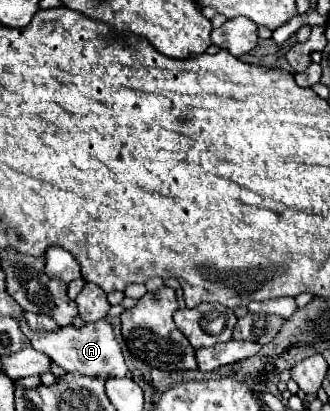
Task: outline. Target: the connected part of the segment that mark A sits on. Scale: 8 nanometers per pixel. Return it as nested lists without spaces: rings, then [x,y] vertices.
[[[22,318],[22,330],[30,338],[32,348],[48,354],[66,372],[76,372],[82,376],[102,376],[106,380],[114,378],[114,376],[126,376],[126,372],[128,372],[122,352],[120,352],[120,346],[114,338],[112,326],[104,320],[90,322],[82,330],[78,330],[74,326],[66,326],[66,328],[60,328],[58,332],[42,332],[40,334],[40,332],[30,332],[30,328],[26,326],[26,320]]]

